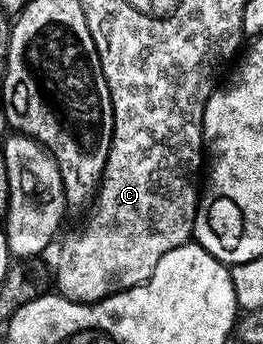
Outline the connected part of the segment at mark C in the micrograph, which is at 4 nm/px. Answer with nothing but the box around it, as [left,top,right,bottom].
[54,106,205,302]

